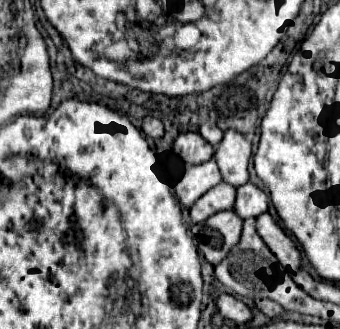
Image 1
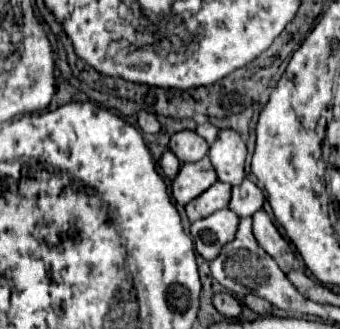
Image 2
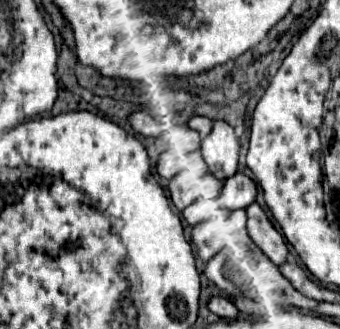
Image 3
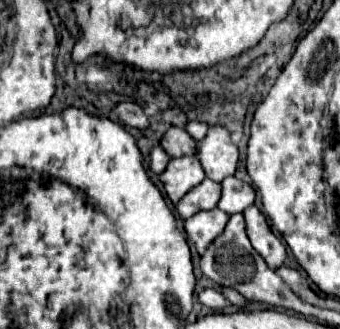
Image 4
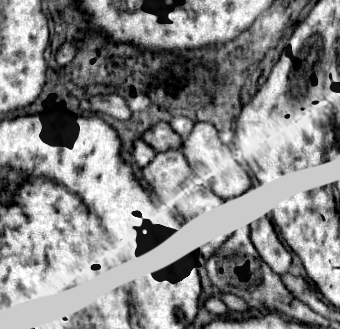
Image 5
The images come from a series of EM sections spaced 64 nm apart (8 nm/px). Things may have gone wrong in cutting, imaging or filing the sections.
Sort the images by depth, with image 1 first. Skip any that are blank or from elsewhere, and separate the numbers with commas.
1, 2, 3, 4, 5

